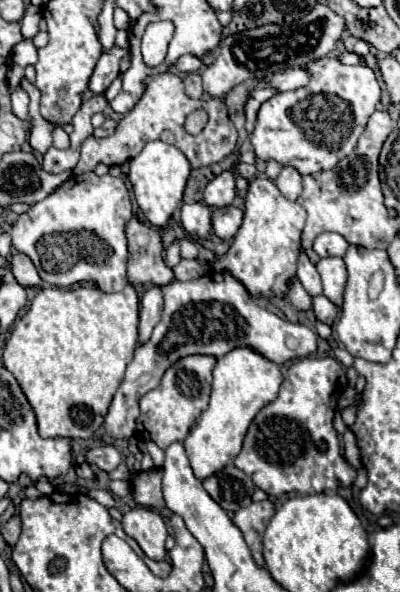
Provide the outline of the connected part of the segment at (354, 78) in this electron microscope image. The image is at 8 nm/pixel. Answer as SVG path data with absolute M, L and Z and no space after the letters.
M323 57L309 63L309 73L311 81L307 87L277 93L261 105L257 125L251 133L251 143L259 159L273 159L283 167L295 167L301 175L327 171L351 155L381 99L375 73L367 65L351 67L335 57Z

